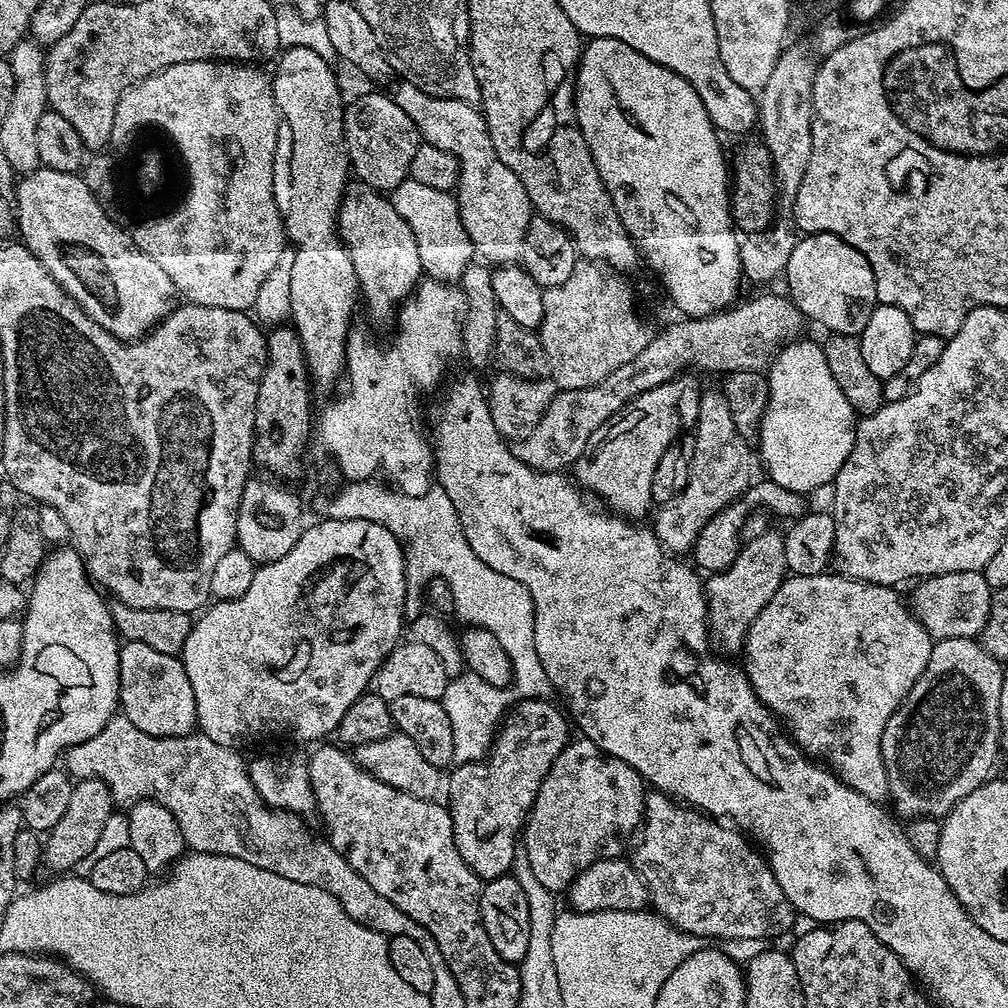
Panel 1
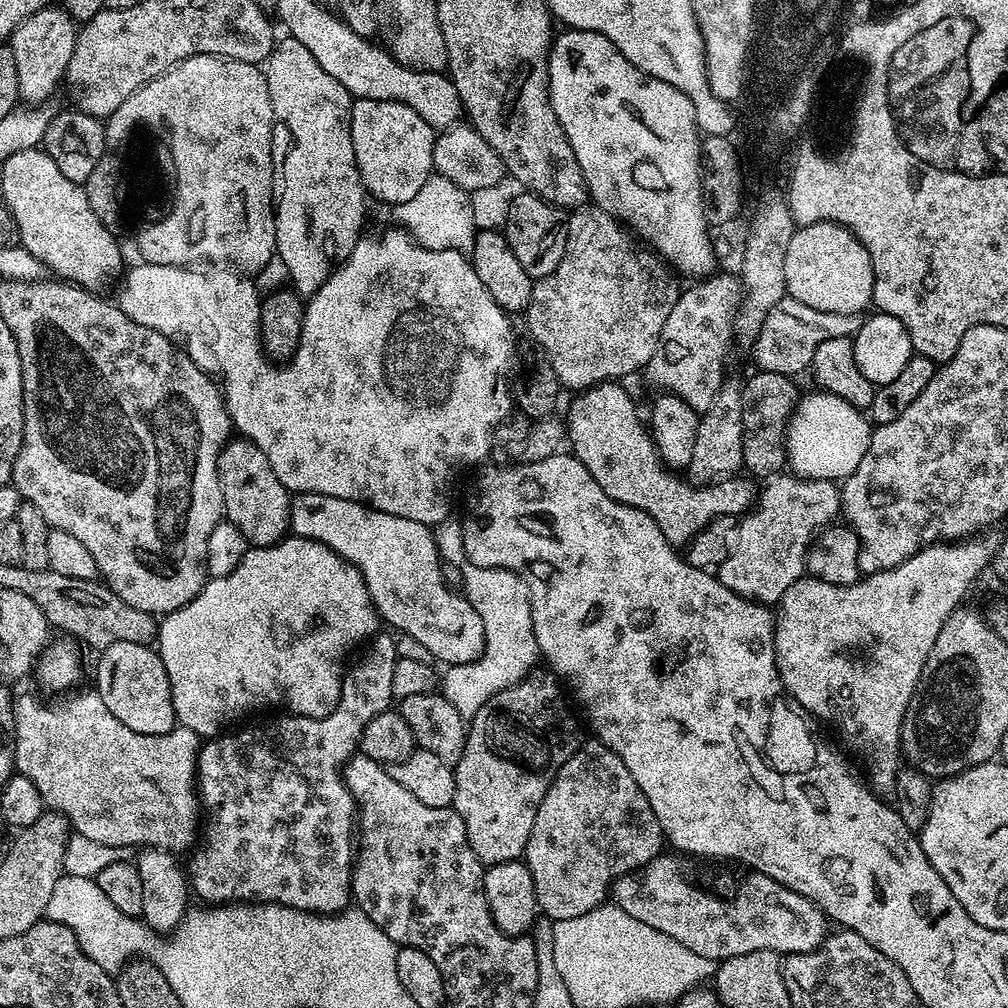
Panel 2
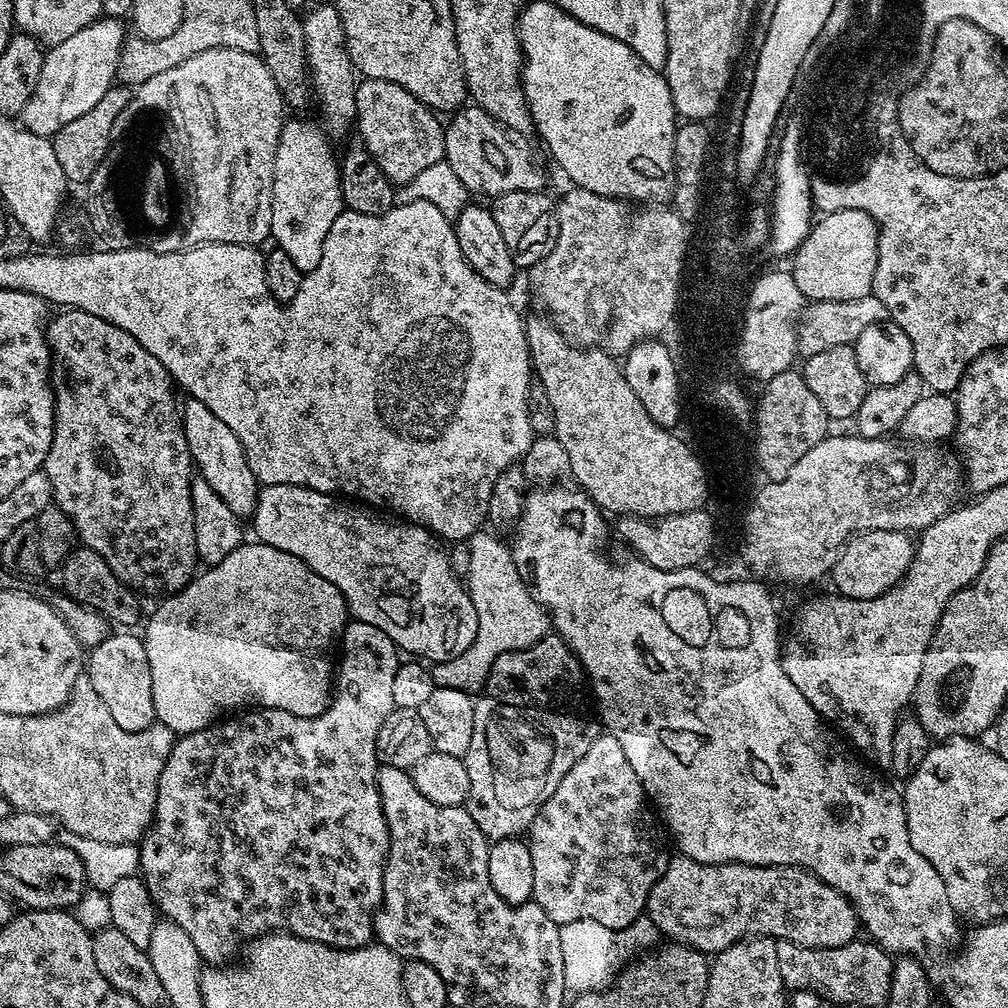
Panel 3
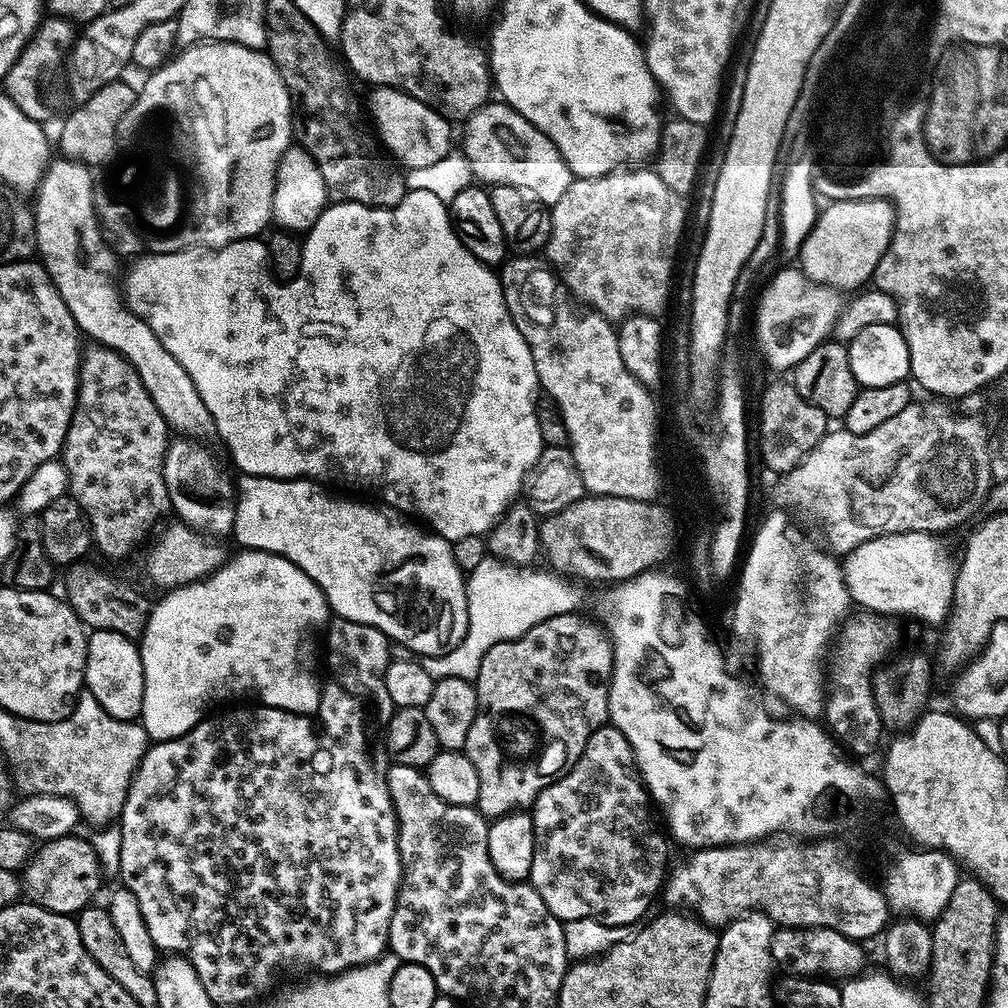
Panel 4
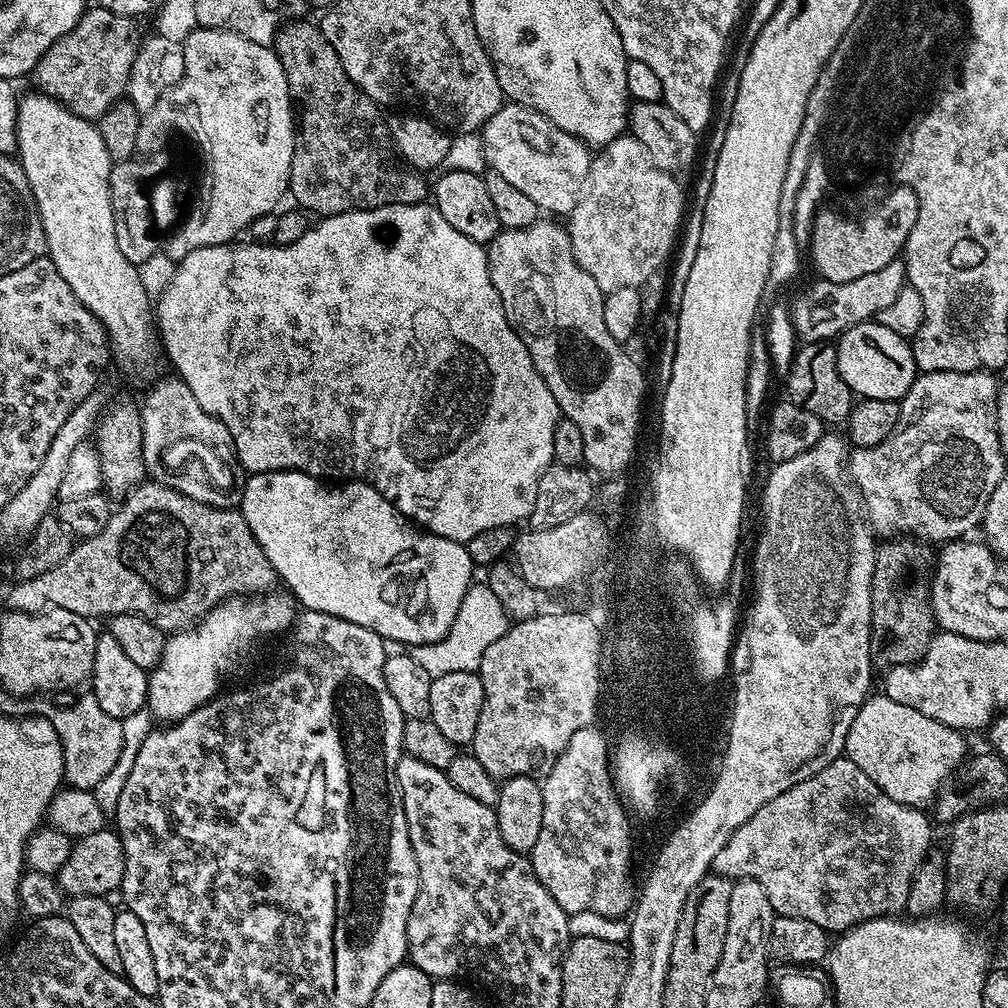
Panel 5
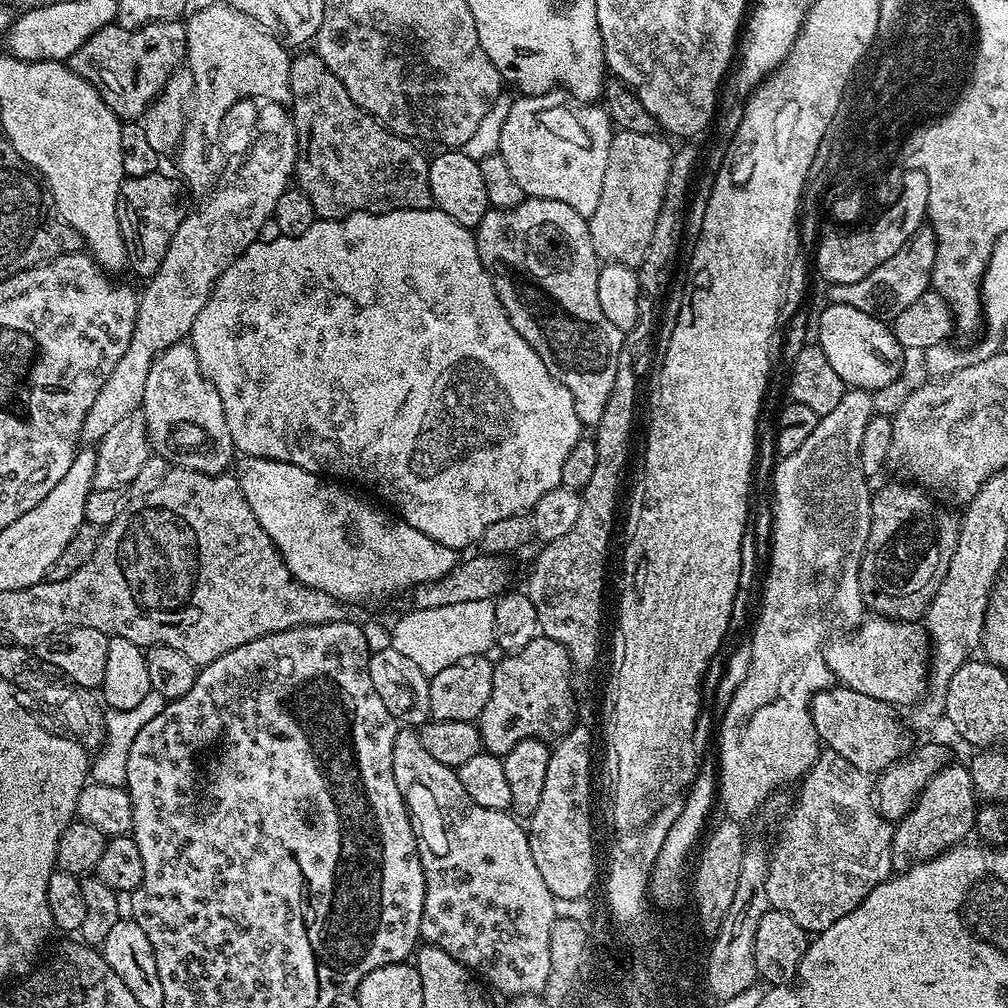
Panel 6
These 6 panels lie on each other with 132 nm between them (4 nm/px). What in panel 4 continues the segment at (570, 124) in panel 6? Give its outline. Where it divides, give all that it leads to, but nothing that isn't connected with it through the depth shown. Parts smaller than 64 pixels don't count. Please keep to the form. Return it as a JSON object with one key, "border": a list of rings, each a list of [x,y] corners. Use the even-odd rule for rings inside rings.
{"border":[[[483,104],[474,115],[468,117],[463,128],[462,151],[477,181],[488,186],[505,184],[521,188],[545,206],[556,204],[572,185],[572,171],[570,166],[566,166],[562,154],[558,154],[558,146],[554,146],[542,130],[526,122],[526,118],[522,118],[522,114],[518,114],[509,104]]]}

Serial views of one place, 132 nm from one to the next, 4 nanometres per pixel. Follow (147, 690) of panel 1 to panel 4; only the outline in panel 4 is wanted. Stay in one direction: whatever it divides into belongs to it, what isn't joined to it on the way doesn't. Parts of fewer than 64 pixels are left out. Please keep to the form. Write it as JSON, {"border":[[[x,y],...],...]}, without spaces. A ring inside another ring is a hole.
{"border":[[[112,630],[89,631],[84,682],[86,691],[110,718],[135,721],[142,710],[144,697],[144,671],[137,641]]]}

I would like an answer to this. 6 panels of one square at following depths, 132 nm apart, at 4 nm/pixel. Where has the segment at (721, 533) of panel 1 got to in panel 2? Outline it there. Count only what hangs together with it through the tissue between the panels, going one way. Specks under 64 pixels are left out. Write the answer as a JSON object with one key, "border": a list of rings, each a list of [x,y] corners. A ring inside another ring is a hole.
{"border":[[[605,382],[583,389],[573,395],[576,397],[566,415],[566,444],[571,455],[577,456],[582,466],[590,470],[594,482],[606,490],[609,498],[650,514],[658,522],[658,530],[674,546],[686,546],[695,533],[701,532],[716,517],[740,518],[755,505],[758,488],[751,479],[717,479],[697,486],[668,468],[657,452],[645,421],[640,421],[640,412],[631,394],[622,385]]]}

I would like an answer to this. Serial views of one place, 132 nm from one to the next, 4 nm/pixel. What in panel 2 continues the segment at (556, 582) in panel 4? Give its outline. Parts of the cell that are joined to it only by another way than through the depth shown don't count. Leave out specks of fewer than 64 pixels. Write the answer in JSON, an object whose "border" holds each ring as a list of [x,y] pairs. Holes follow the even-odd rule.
{"border":[[[449,518],[434,528],[441,561],[460,567],[464,579],[463,595],[468,597],[470,603],[475,600],[482,602],[482,612],[478,612],[478,618],[482,618],[484,634],[502,634],[502,686],[516,684],[538,664],[528,587],[526,582],[522,582],[522,578],[515,576],[513,572],[501,568],[474,566],[469,562],[462,542],[462,527],[454,521],[455,519]]]}

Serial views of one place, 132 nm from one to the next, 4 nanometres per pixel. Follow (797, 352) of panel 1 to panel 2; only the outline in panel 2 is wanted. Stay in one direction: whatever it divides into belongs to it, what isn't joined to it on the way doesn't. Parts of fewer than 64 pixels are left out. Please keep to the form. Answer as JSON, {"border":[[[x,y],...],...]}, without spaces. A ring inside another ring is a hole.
{"border":[[[812,390],[809,396],[801,395],[788,423],[787,467],[804,480],[842,482],[858,470],[866,446],[870,446],[872,430],[869,417],[861,409],[829,392]]]}

